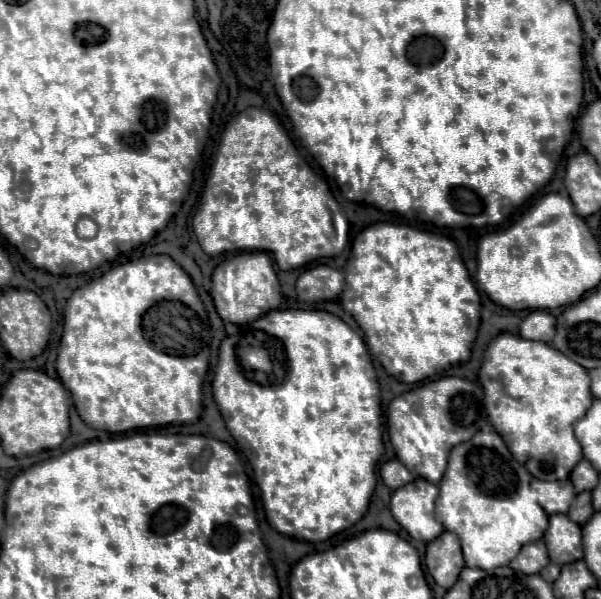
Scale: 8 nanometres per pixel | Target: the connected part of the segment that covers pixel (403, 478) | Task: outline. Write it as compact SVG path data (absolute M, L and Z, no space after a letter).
M397 458L385 462L385 464L379 468L379 474L381 474L383 482L385 482L391 490L395 490L395 488L399 488L399 486L403 486L403 484L409 484L409 482L413 480L411 472L409 472Z

